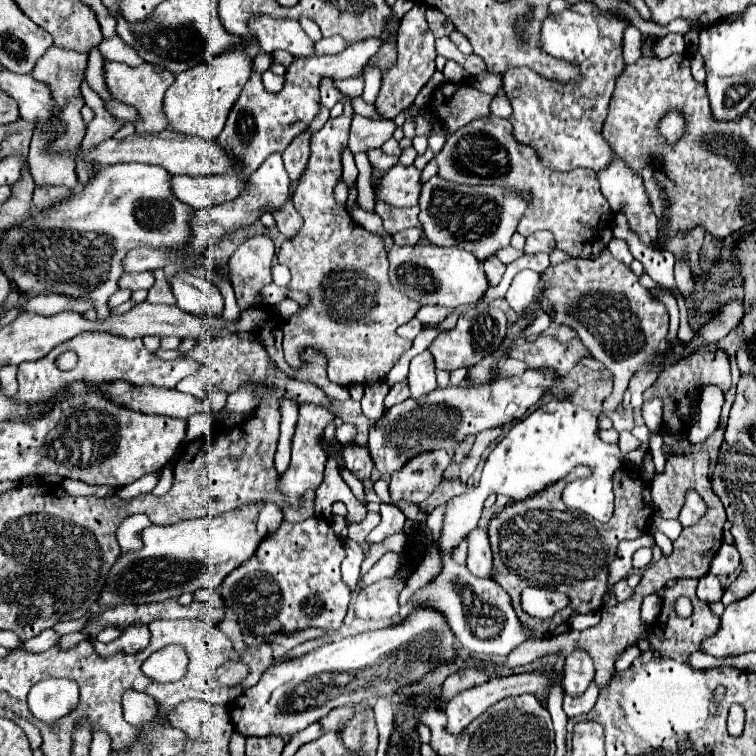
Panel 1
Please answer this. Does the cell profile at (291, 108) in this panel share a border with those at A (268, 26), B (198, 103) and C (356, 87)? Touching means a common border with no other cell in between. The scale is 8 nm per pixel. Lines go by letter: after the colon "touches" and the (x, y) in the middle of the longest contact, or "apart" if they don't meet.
A: touches (304, 58)
B: touches (234, 103)
C: touches (347, 78)

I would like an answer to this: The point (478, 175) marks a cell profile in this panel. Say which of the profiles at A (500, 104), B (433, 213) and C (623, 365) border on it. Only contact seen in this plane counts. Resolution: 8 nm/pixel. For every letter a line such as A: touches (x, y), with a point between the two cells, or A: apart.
A: touches (498, 116)
B: touches (478, 184)
C: touches (588, 258)

